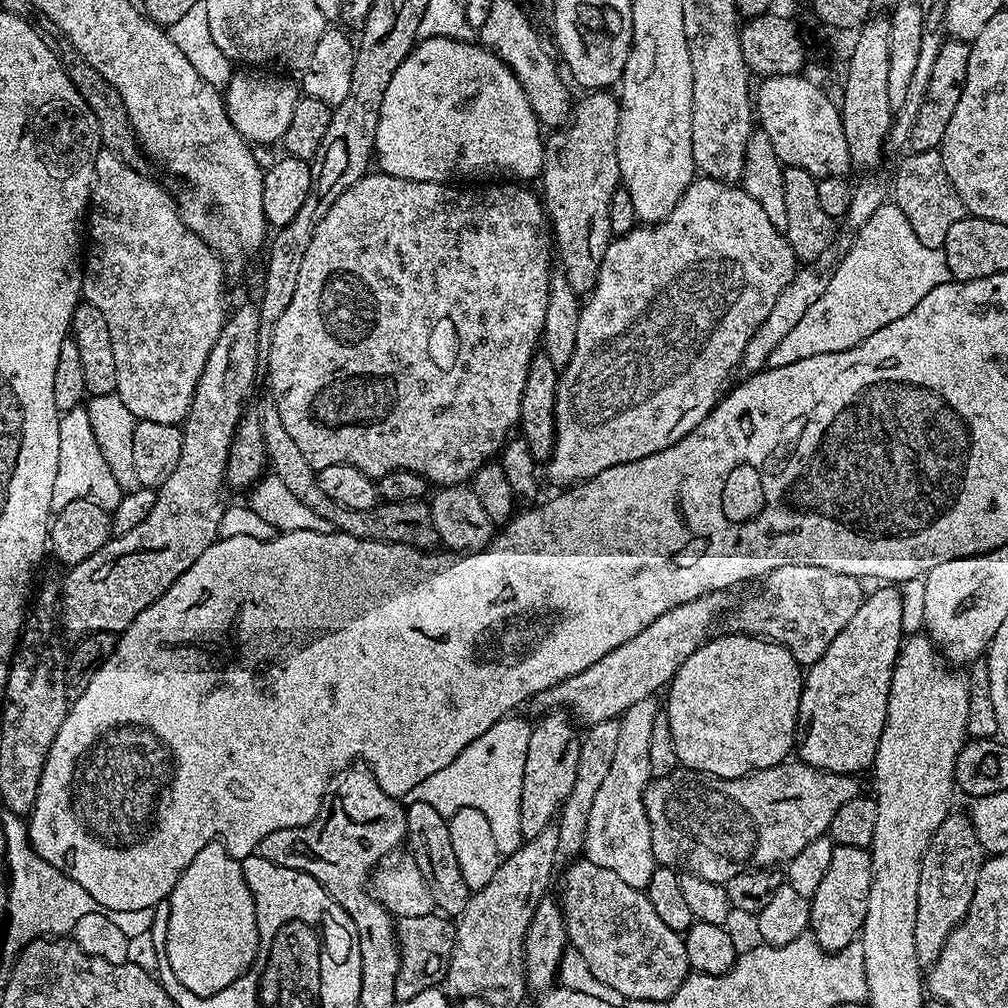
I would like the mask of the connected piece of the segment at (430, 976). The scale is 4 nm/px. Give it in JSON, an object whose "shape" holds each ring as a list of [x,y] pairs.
{"shape":[[[422,914],[416,918],[396,920],[396,944],[400,947],[398,982],[394,982],[397,1001],[409,1000],[422,994],[422,990],[445,983],[455,941],[456,925],[443,914]]]}

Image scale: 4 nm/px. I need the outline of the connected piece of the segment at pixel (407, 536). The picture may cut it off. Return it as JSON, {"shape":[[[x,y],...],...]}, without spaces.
{"shape":[[[270,398],[258,405],[260,425],[262,426],[262,440],[268,455],[267,467],[271,475],[282,478],[282,482],[293,494],[300,499],[310,510],[322,518],[330,521],[337,532],[345,532],[359,540],[377,540],[387,544],[405,544],[411,548],[432,550],[439,543],[438,534],[432,525],[429,505],[424,500],[411,500],[410,502],[378,502],[370,510],[350,510],[346,506],[338,506],[328,494],[322,491],[316,481],[317,469],[306,462],[302,450],[294,443],[294,437],[286,431],[282,422],[282,414],[278,414],[278,406]]]}

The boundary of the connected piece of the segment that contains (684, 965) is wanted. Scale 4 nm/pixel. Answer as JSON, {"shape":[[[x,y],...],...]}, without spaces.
{"shape":[[[580,858],[564,878],[560,905],[567,941],[588,963],[592,975],[627,1000],[664,1001],[690,974],[683,935],[664,925],[647,893],[627,885],[614,871]]]}

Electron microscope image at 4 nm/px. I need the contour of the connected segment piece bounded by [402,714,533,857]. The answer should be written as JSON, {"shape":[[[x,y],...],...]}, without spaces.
{"shape":[[[509,714],[498,721],[482,738],[474,738],[450,766],[438,770],[438,774],[430,774],[426,782],[418,782],[414,790],[402,797],[405,805],[414,802],[427,802],[434,806],[438,814],[445,818],[452,816],[463,808],[482,810],[486,814],[486,822],[490,822],[490,831],[494,834],[494,842],[498,842],[501,857],[514,854],[525,838],[522,832],[519,803],[522,797],[523,767],[526,763],[527,743],[533,729],[531,723],[519,720],[519,715]]]}

